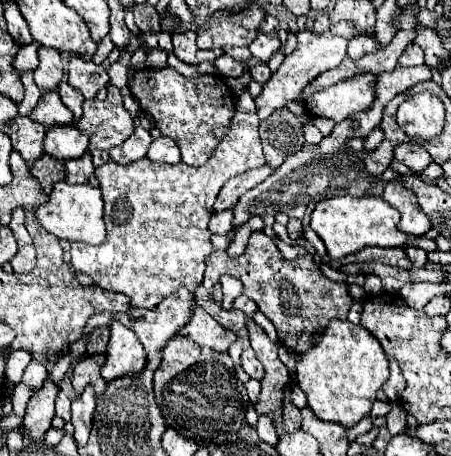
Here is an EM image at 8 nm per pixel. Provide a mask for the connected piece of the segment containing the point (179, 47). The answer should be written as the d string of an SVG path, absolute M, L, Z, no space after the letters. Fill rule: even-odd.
M179 31L173 35L173 53L185 61L185 63L201 63L201 61L215 61L219 57L217 51L209 49L209 51L203 51L197 47L197 41L195 41L195 31Z

